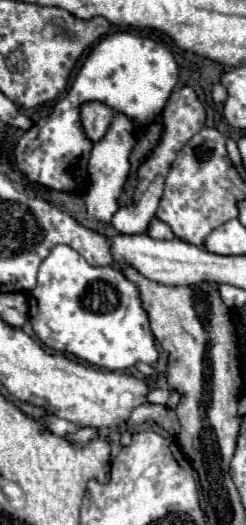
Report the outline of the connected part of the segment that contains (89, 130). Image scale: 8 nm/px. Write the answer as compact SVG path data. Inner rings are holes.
M87 102L81 108L81 122L83 122L85 134L93 142L99 142L105 136L111 120L113 120L113 110L107 104Z

